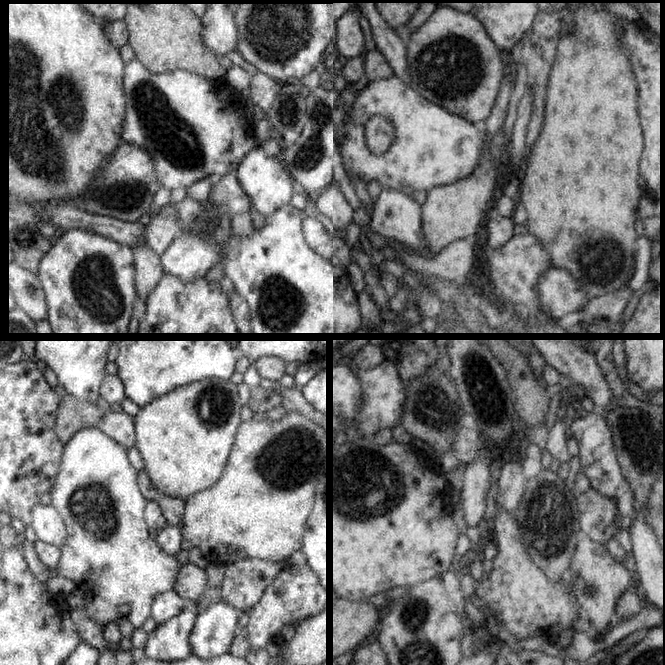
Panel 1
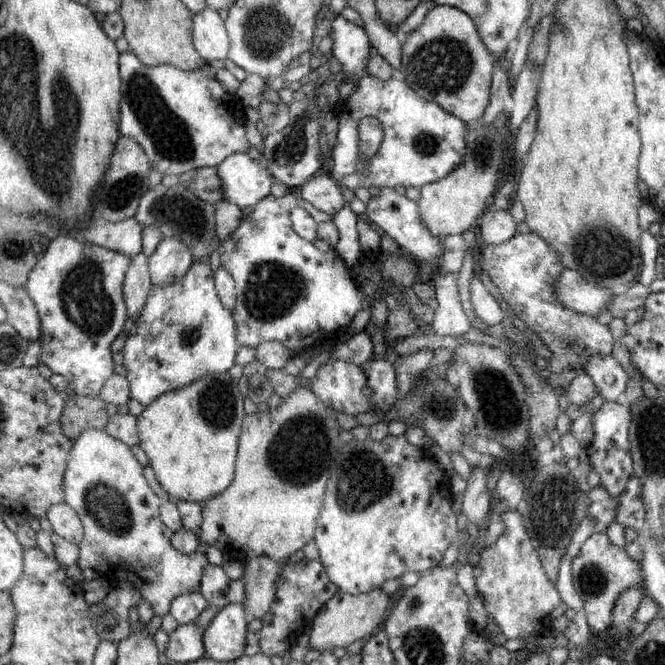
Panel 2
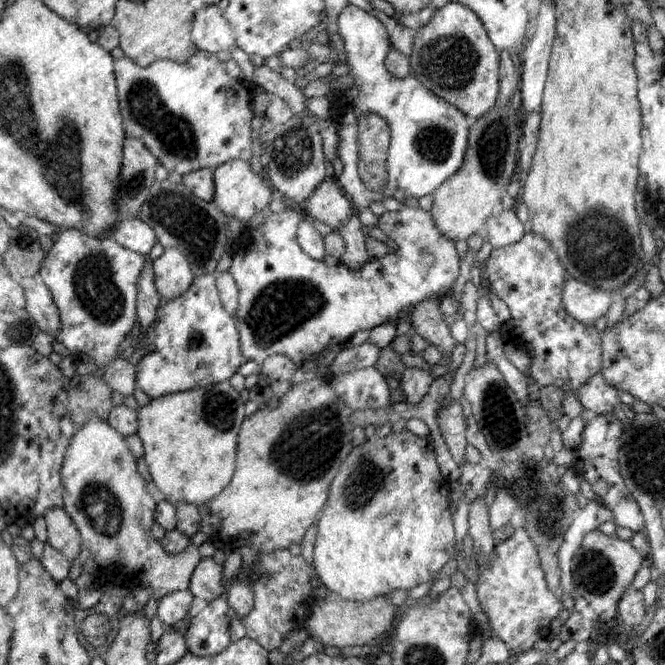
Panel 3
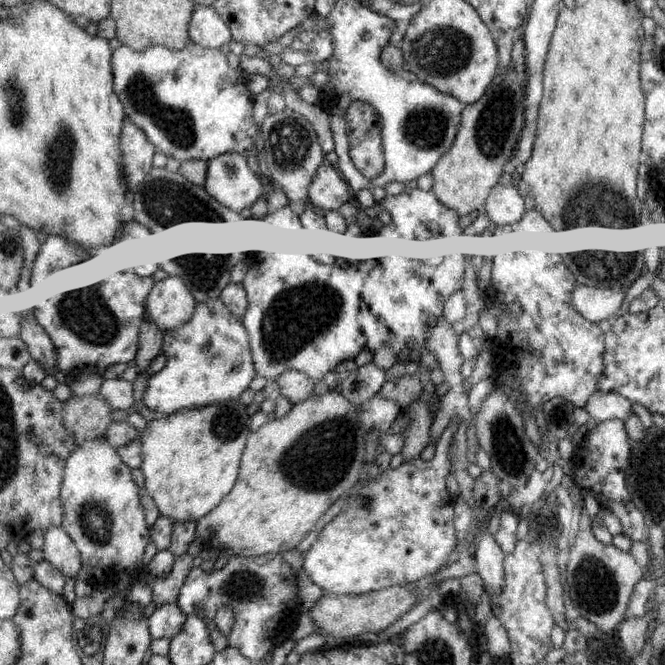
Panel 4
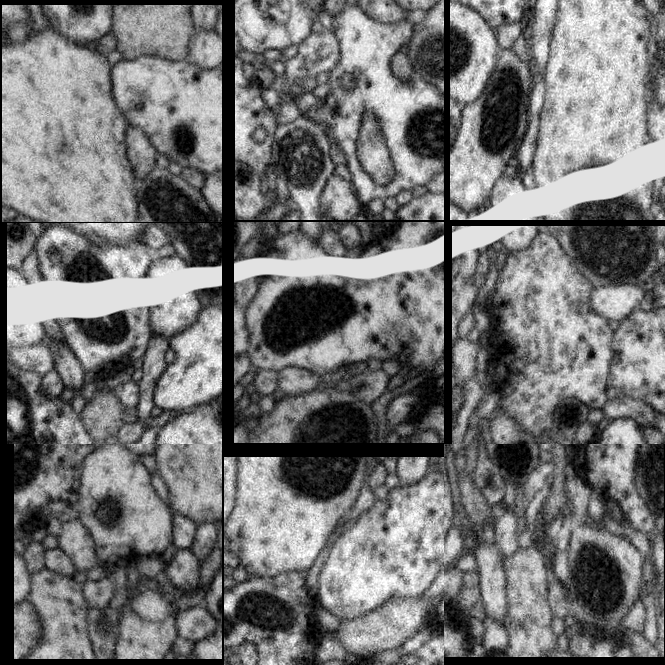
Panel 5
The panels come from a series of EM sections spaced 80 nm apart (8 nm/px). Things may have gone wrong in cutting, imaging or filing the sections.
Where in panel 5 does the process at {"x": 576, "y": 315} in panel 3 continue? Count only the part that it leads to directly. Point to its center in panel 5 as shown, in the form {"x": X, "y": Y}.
{"x": 613, "y": 302}

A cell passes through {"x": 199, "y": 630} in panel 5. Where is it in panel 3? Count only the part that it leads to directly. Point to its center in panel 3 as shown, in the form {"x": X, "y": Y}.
{"x": 173, "y": 609}

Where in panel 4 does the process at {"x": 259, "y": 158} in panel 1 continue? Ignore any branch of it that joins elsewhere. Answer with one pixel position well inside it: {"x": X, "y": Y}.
{"x": 229, "y": 179}

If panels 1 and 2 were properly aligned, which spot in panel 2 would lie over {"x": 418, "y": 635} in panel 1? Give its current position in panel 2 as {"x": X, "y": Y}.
{"x": 419, "y": 622}

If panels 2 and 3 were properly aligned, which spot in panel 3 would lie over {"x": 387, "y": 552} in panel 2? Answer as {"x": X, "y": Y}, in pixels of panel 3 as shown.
{"x": 385, "y": 563}

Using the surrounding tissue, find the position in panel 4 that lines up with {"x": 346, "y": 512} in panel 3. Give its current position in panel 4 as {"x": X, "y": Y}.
{"x": 349, "y": 521}

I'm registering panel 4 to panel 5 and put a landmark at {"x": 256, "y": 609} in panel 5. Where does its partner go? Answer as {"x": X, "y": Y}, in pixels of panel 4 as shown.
{"x": 236, "y": 584}

